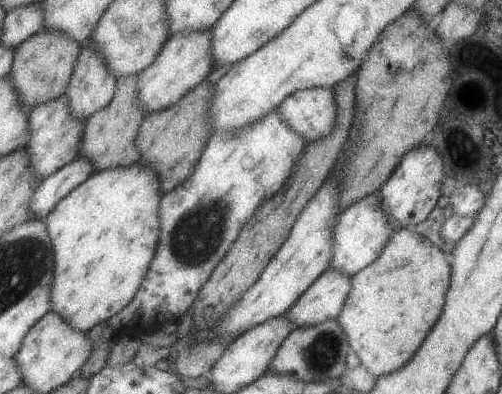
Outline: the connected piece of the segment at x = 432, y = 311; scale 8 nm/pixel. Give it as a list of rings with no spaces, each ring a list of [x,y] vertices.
[[[403,227],[391,235],[378,259],[353,275],[352,289],[336,320],[348,336],[352,353],[356,353],[361,364],[376,378],[398,371],[420,349],[441,316],[446,294],[450,289],[451,277],[449,256],[427,237],[416,232],[412,233]]]

